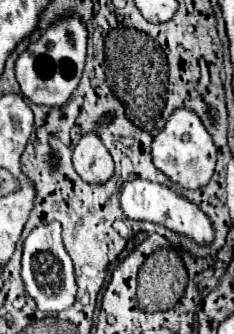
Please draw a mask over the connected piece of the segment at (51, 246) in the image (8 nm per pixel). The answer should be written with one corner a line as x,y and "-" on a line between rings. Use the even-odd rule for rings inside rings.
50,222
46,226
34,228
32,234
24,240
22,252
22,280
26,284
26,292
36,300
38,308
44,312
58,312
74,304
76,296
76,280
74,280
74,266
64,250
60,222

